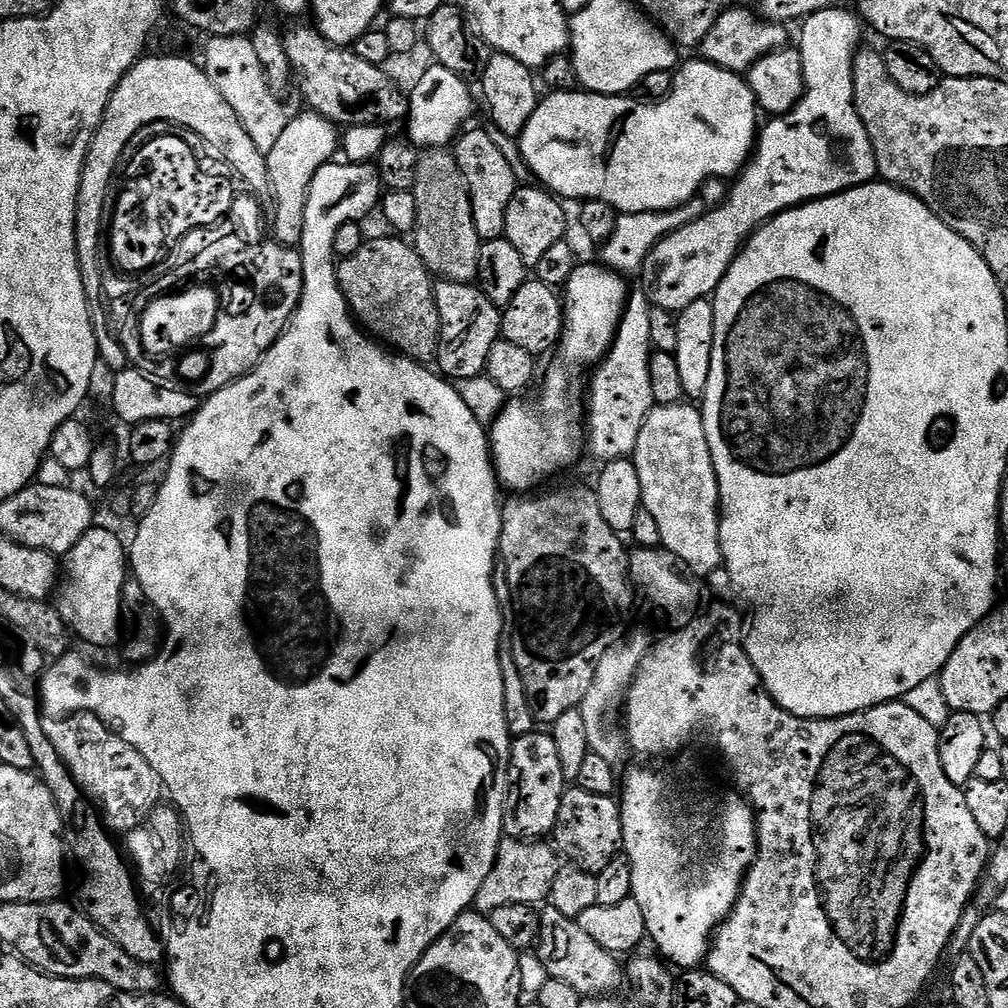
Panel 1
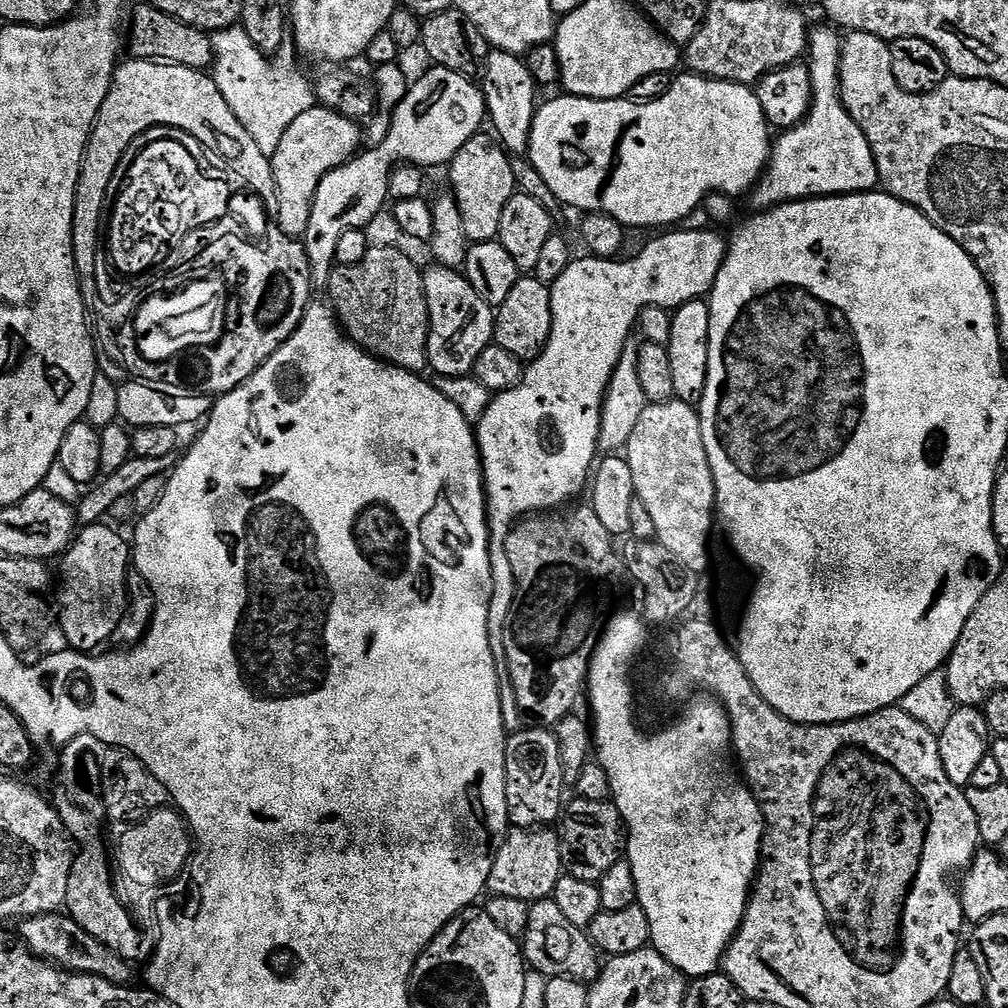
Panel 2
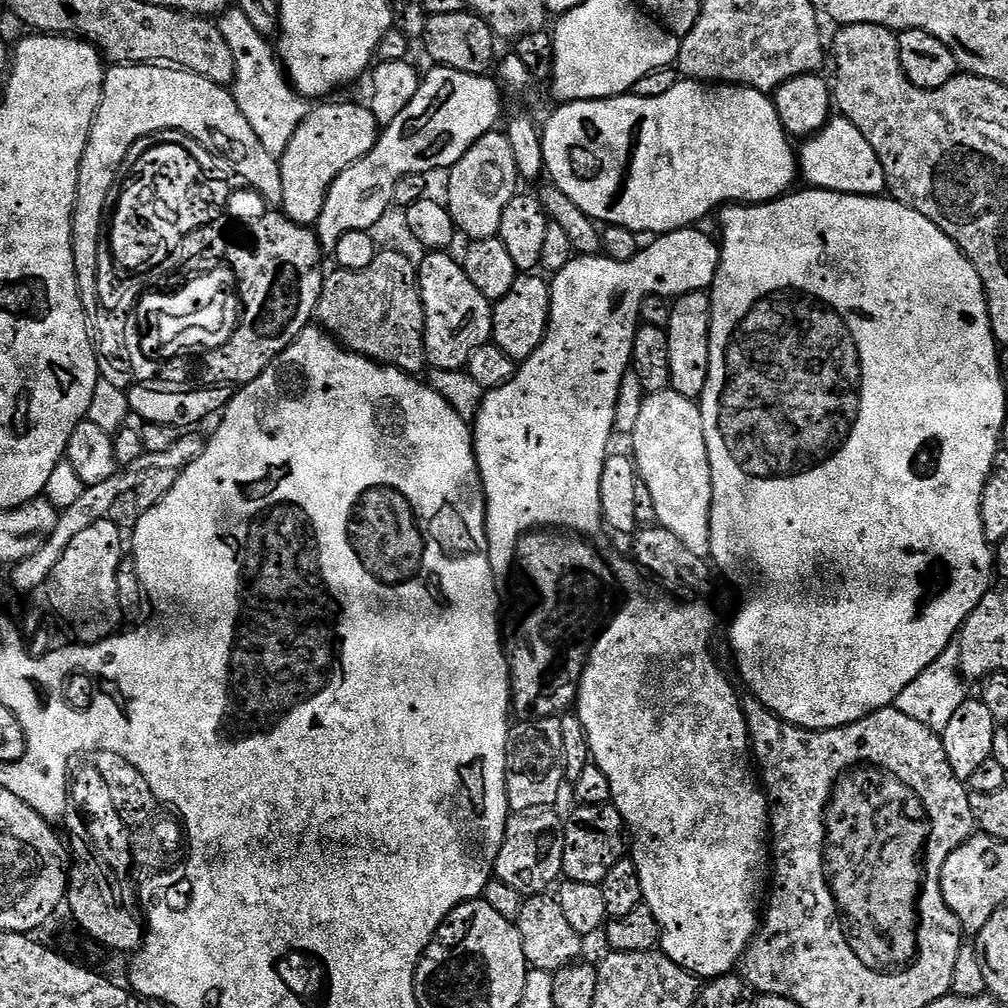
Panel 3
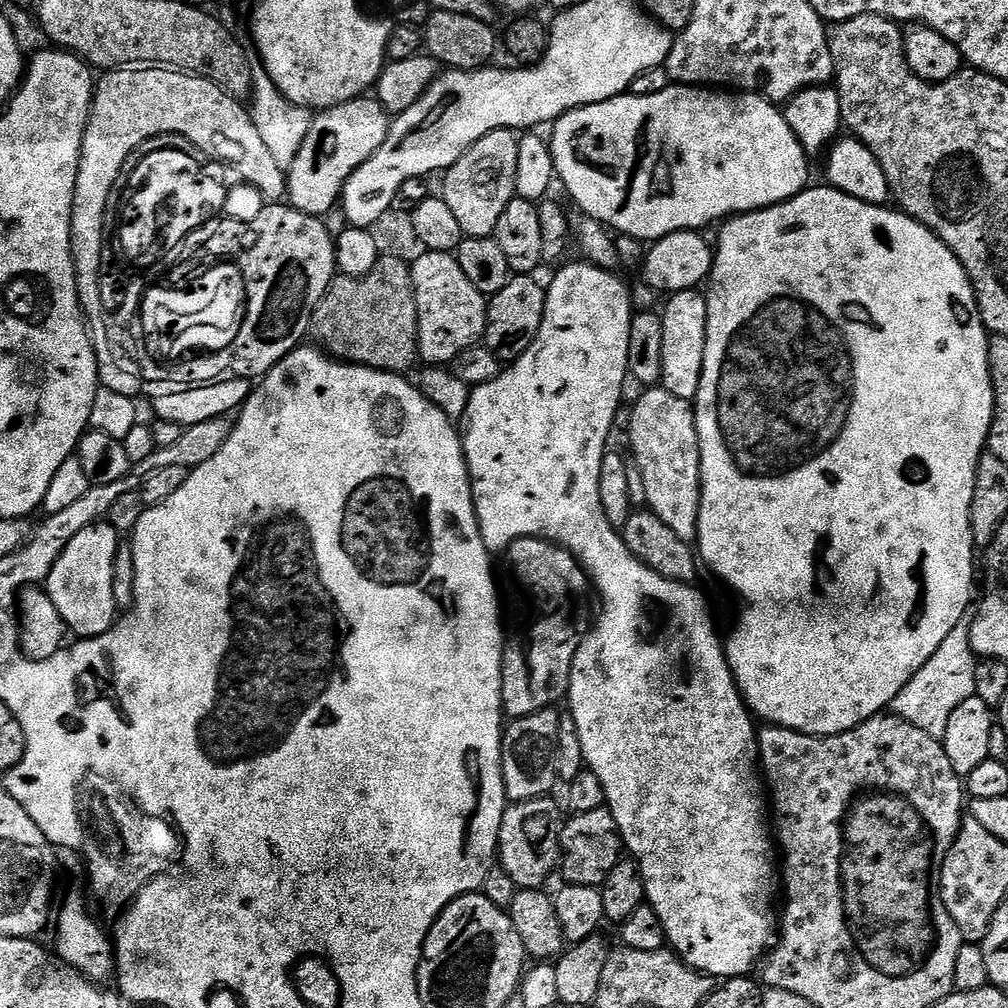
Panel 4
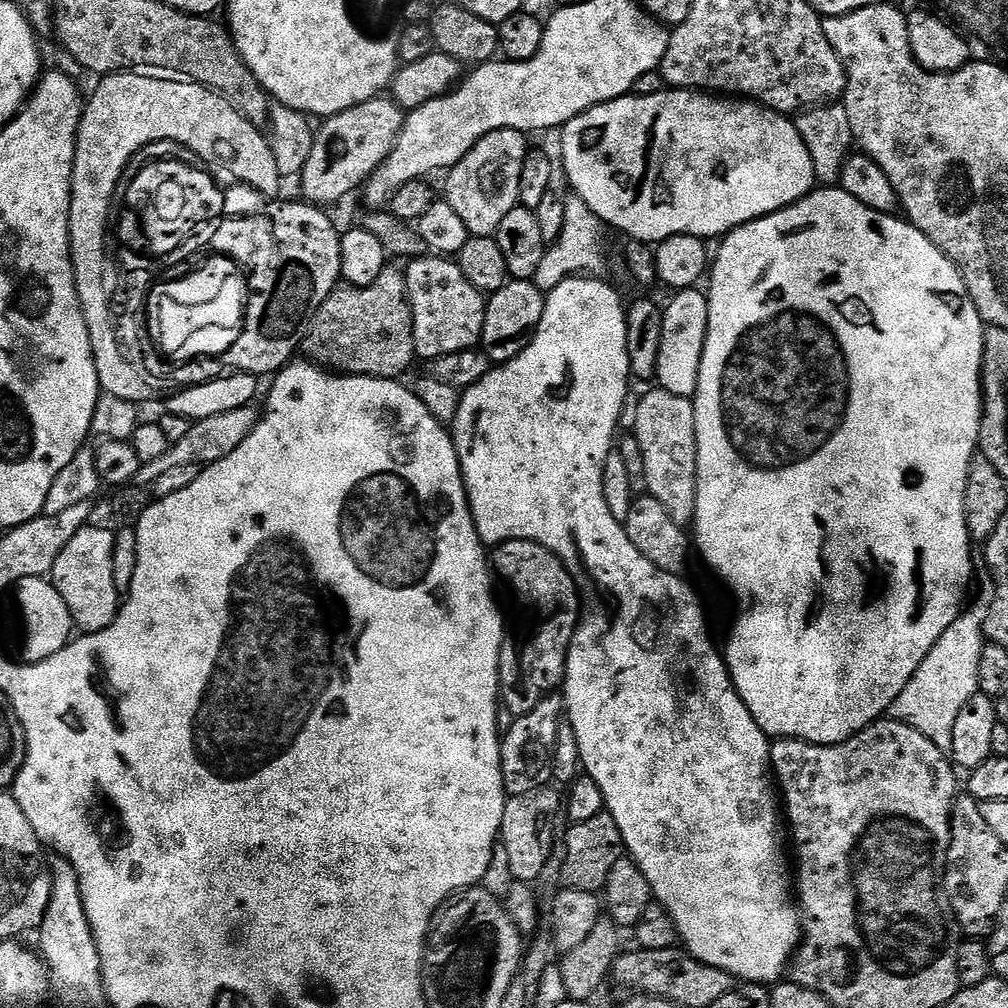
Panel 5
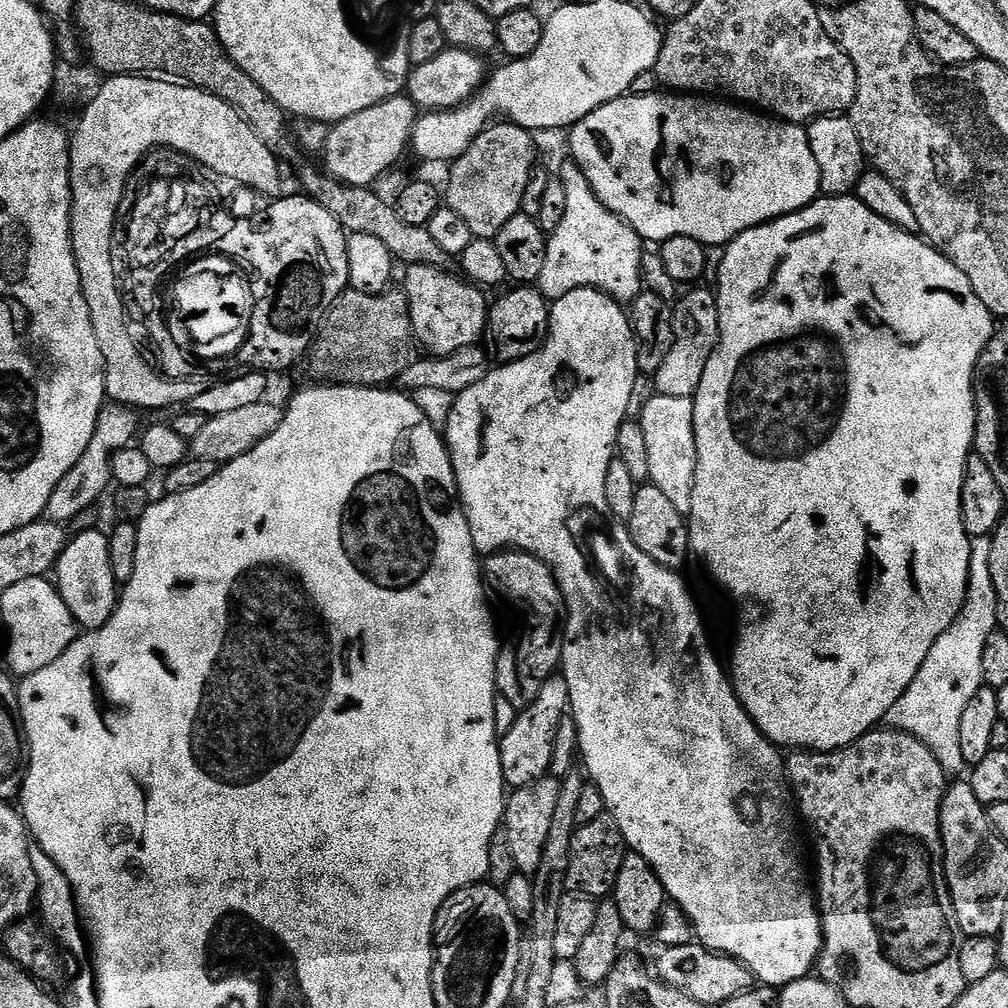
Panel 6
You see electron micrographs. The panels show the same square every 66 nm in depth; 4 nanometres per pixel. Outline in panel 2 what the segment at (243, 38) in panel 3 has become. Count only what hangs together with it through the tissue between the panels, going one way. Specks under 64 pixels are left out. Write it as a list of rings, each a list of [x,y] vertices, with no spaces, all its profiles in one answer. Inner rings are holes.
[[[243,25],[224,28],[211,37],[212,49],[215,50],[213,80],[242,126],[246,127],[254,142],[261,147],[262,154],[271,158],[278,150],[287,127],[318,102],[311,79],[308,80],[298,68],[297,49],[290,44],[283,46],[280,51],[282,64],[278,68],[274,64],[276,62],[252,42]]]

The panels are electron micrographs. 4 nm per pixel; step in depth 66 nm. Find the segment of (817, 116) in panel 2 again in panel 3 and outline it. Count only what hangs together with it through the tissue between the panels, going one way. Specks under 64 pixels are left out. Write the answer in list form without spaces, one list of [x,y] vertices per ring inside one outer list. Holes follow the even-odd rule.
[[[843,118],[829,119],[821,132],[807,137],[798,148],[798,172],[805,185],[845,192],[848,196],[878,196],[886,189],[886,174],[870,142],[862,138],[858,126]]]

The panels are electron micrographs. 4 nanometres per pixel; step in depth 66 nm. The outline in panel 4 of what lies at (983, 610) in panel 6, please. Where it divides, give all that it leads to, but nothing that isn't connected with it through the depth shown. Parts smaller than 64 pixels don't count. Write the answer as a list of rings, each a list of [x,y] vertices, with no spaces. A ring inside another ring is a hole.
[[[963,623],[946,634],[942,646],[938,646],[930,662],[926,662],[926,666],[922,666],[922,670],[918,670],[918,674],[914,674],[914,678],[910,678],[910,682],[906,682],[902,691],[893,698],[891,715],[910,722],[910,726],[918,726],[918,730],[926,730],[926,734],[943,738],[950,723],[950,714],[954,714],[966,698],[976,694],[974,674],[978,657],[972,651],[969,629],[969,625]]]

